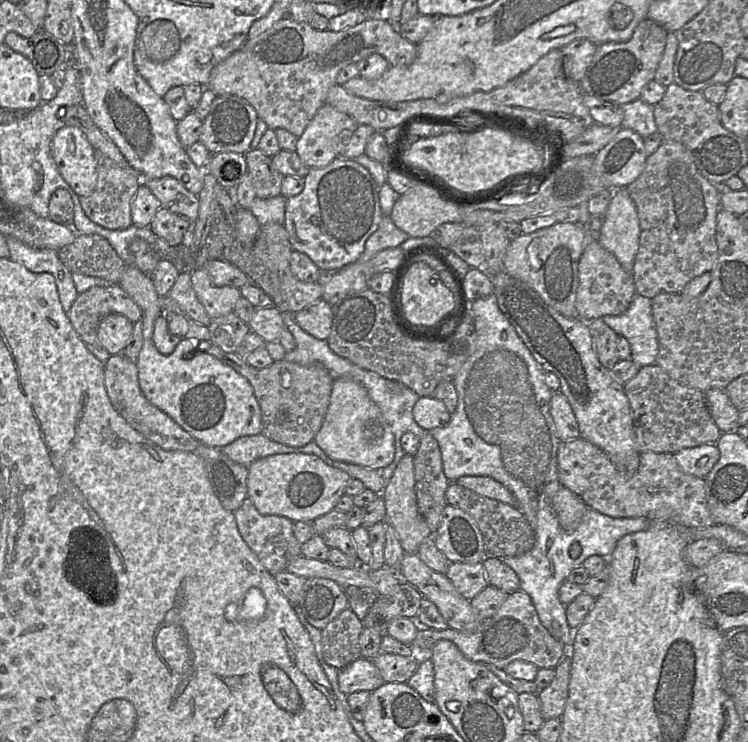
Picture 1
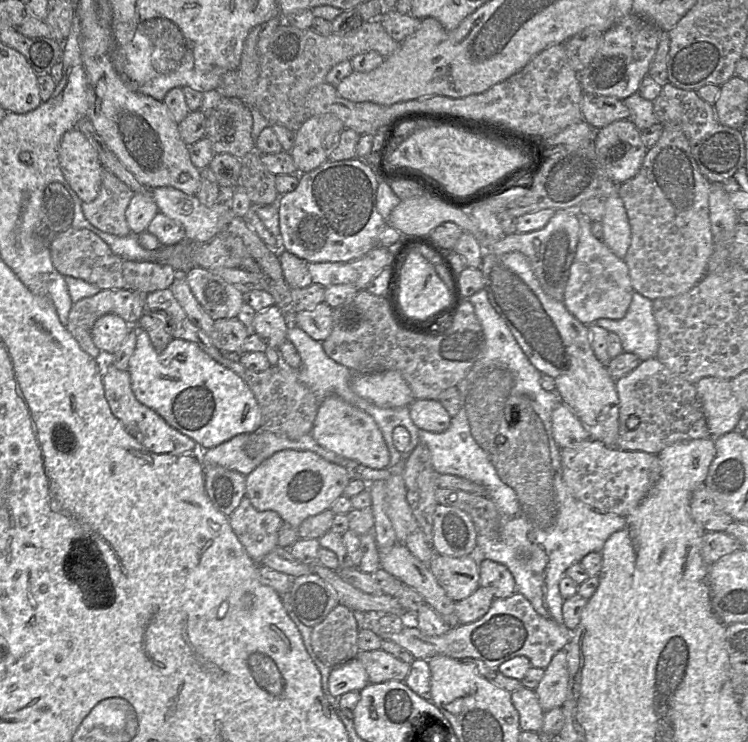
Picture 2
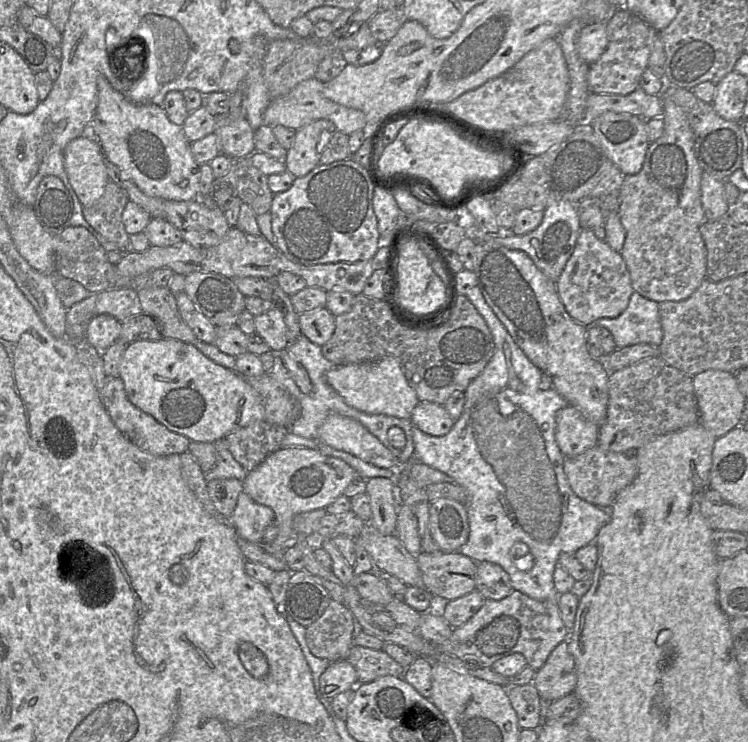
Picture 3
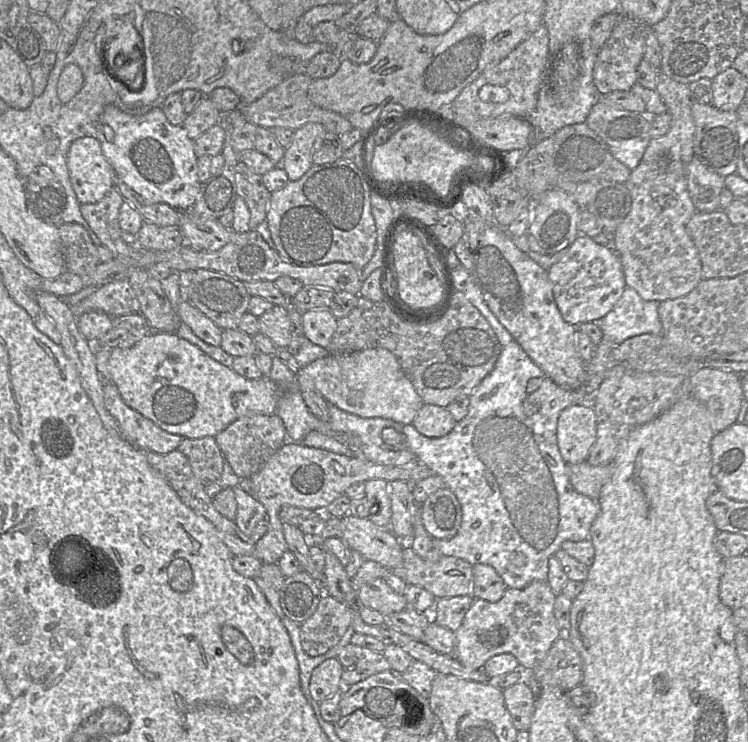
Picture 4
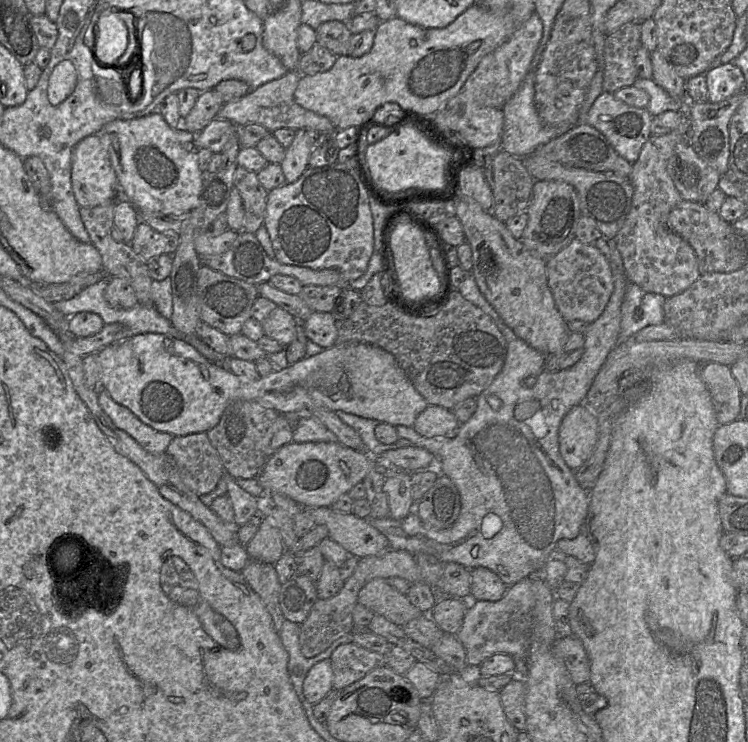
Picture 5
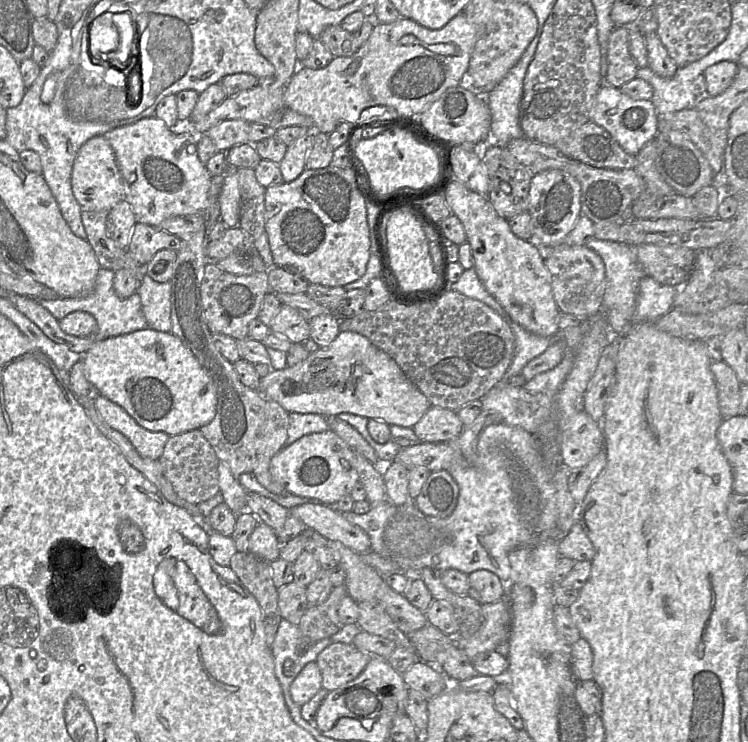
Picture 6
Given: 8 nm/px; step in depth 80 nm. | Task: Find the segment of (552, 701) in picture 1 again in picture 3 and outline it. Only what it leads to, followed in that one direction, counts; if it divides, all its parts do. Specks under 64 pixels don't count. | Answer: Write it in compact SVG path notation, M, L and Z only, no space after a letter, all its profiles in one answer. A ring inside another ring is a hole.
M567 641L559 643L549 654L543 666L535 672L532 684L544 703L555 701L575 689L575 663Z

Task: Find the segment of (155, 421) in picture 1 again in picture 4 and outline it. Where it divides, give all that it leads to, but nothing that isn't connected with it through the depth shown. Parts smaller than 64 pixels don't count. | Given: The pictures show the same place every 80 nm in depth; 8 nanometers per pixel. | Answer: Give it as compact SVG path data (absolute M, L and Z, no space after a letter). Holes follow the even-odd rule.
M109 383L104 386L103 400L106 410L115 418L123 438L141 451L149 451L158 454L167 454L177 450L184 437L169 433L150 419L144 417L139 412L130 408L122 399L117 386L114 383Z

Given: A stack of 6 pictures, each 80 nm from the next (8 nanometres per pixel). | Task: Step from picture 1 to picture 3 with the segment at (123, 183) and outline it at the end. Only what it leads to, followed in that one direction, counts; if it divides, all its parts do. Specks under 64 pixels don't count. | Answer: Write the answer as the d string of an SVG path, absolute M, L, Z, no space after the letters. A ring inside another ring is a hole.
M109 181L103 195L92 205L83 207L83 216L99 234L115 243L119 251L132 251L129 234L122 222L122 213L129 198L126 192Z

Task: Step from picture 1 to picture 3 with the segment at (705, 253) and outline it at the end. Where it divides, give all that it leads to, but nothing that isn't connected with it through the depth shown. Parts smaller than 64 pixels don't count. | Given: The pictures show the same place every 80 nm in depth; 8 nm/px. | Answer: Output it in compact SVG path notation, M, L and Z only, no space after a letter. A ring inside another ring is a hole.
M662 98L662 105L664 108L663 134L656 141L651 142L649 144L641 170L636 174L626 176L625 180L623 181L619 189L620 208L618 211L621 223L626 232L625 242L620 253L624 261L626 262L626 266L629 270L632 287L634 291L638 292L643 297L656 301L658 303L663 301L680 301L687 299L696 291L696 289L707 278L706 277L707 249L705 246L705 242L702 238L702 235L700 233L700 226L707 221L701 202L701 178L703 171L698 164L694 152L694 134L689 125L687 116L682 110L682 108L676 105L669 98Z

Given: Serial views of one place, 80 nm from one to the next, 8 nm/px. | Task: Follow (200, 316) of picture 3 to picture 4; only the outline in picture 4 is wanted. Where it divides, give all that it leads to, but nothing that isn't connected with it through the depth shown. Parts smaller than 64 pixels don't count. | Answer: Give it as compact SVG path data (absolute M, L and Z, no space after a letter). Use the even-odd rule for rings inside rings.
M180 301L177 306L177 314L181 323L188 326L205 343L212 346L220 346L223 330L215 325L190 301Z

